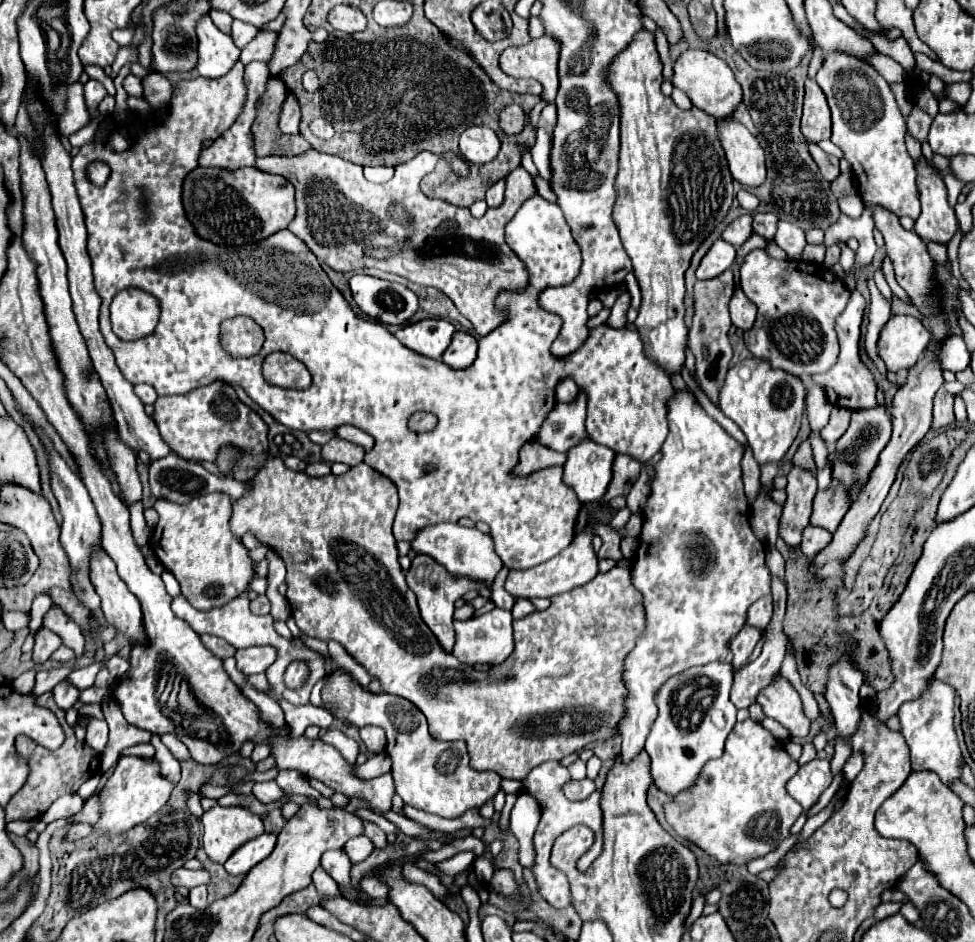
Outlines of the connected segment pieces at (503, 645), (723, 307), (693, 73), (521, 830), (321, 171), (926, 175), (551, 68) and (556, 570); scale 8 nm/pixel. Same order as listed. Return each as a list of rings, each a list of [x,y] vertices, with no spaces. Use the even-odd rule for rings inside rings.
[[[493,608],[491,612],[477,616],[477,618],[469,618],[469,620],[455,620],[455,634],[457,634],[457,642],[455,642],[455,650],[453,656],[459,658],[459,662],[465,662],[469,666],[473,664],[491,664],[497,666],[501,662],[505,662],[513,648],[513,616],[509,610],[501,610],[501,608]]]
[[[731,270],[723,272],[719,278],[699,280],[695,284],[695,316],[693,316],[693,326],[689,330],[689,350],[697,358],[695,376],[699,380],[699,386],[715,406],[719,404],[719,390],[721,390],[721,386],[725,382],[729,362],[733,358],[731,342],[727,338],[727,332],[731,328],[727,304],[731,300],[733,290],[735,290],[735,280],[733,280]]]
[[[685,50],[673,66],[675,74],[673,74],[673,86],[681,88],[693,102],[693,106],[697,106],[699,110],[707,112],[709,116],[717,118],[717,120],[727,120],[733,116],[733,112],[737,110],[737,106],[743,100],[743,90],[739,86],[739,82],[735,80],[735,74],[731,72],[731,68],[717,58],[711,52],[705,50]]]
[[[519,794],[515,806],[511,810],[511,832],[519,840],[519,860],[523,860],[523,874],[531,876],[531,868],[535,860],[533,848],[533,832],[541,818],[541,808],[529,794]]]
[[[309,150],[297,158],[257,158],[259,170],[279,174],[295,186],[297,214],[289,230],[297,234],[321,262],[337,272],[379,268],[419,286],[433,286],[453,300],[457,310],[471,320],[479,336],[487,336],[507,318],[507,310],[495,306],[497,292],[523,292],[529,284],[525,264],[505,242],[505,224],[525,200],[537,194],[533,178],[537,178],[539,172],[529,150],[523,152],[523,168],[513,170],[505,180],[505,204],[501,208],[489,208],[487,214],[477,220],[471,216],[469,208],[429,200],[419,190],[419,180],[429,174],[435,164],[435,154],[421,152],[417,158],[399,164],[389,182],[373,184],[363,176],[361,166],[317,150]]]
[[[925,158],[917,164],[917,186],[921,194],[921,216],[915,222],[915,232],[925,242],[949,244],[957,232],[955,210],[947,204],[947,188]]]
[[[553,36],[531,40],[519,48],[507,48],[501,54],[501,70],[513,78],[535,78],[543,84],[543,100],[553,102],[559,88],[559,62],[561,44]]]
[[[581,532],[575,536],[571,546],[563,550],[563,554],[557,554],[545,564],[539,564],[531,570],[509,570],[505,588],[511,592],[515,598],[551,598],[555,594],[569,592],[577,586],[585,586],[599,574],[597,566],[597,554],[591,548],[591,536],[589,532]]]

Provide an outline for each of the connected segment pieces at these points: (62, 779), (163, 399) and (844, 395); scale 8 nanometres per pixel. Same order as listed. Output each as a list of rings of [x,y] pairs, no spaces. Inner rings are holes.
[[[51,692],[41,694],[41,696],[37,698],[37,702],[39,702],[41,706],[51,708],[51,710],[57,714],[57,718],[59,718],[61,724],[63,724],[63,730],[65,730],[67,740],[65,740],[65,744],[63,744],[61,748],[57,748],[57,750],[51,752],[51,750],[47,750],[47,748],[35,744],[35,742],[33,742],[31,738],[27,738],[27,736],[19,736],[19,738],[17,738],[15,748],[17,748],[17,752],[19,752],[21,756],[27,758],[27,762],[29,762],[29,766],[31,766],[31,774],[29,774],[27,784],[23,786],[23,790],[19,790],[19,794],[15,794],[15,796],[11,798],[11,802],[5,806],[5,812],[7,812],[7,820],[9,820],[9,822],[11,822],[11,820],[37,820],[39,816],[43,816],[43,812],[45,812],[59,796],[77,792],[79,786],[81,786],[85,780],[89,780],[93,774],[97,774],[97,770],[99,770],[99,758],[101,758],[101,754],[95,752],[91,746],[89,746],[89,750],[87,750],[87,746],[75,738],[73,728],[71,728],[71,726],[67,724],[67,720],[65,720],[65,710],[61,710],[61,708],[55,706],[53,694],[51,694]]]
[[[217,380],[209,386],[201,386],[179,396],[159,396],[153,406],[155,406],[153,420],[163,440],[181,458],[189,462],[215,462],[223,446],[235,446],[247,456],[247,458],[237,458],[233,466],[231,476],[239,482],[251,480],[265,466],[267,450],[269,450],[269,440],[267,440],[269,428],[259,418],[257,412],[253,412],[237,398],[235,390],[227,382]]]
[[[855,290],[849,298],[847,308],[835,322],[835,332],[839,340],[839,356],[835,366],[831,366],[825,374],[815,374],[813,382],[821,386],[827,394],[827,400],[837,406],[837,408],[849,408],[849,410],[865,410],[865,408],[875,408],[875,380],[873,372],[863,366],[861,356],[859,356],[859,338],[861,338],[861,322],[863,322],[863,312],[865,312],[865,298]]]

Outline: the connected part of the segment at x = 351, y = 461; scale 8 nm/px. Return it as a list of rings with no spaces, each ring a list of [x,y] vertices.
[[[333,438],[327,446],[323,446],[321,450],[323,454],[323,460],[327,462],[343,462],[347,466],[357,466],[361,462],[361,458],[365,456],[365,450],[357,444],[351,444],[347,440],[339,440],[339,438]]]

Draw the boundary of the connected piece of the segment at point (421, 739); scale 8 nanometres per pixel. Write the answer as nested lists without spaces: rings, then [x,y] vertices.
[[[337,669],[325,678],[321,693],[323,707],[340,720],[361,726],[381,726],[389,742],[389,758],[393,760],[395,790],[405,804],[441,818],[459,818],[467,810],[481,808],[499,790],[501,778],[491,772],[475,772],[469,766],[465,744],[441,742],[431,738],[427,720],[417,706],[405,698],[391,694],[371,694],[359,686],[347,672]]]

